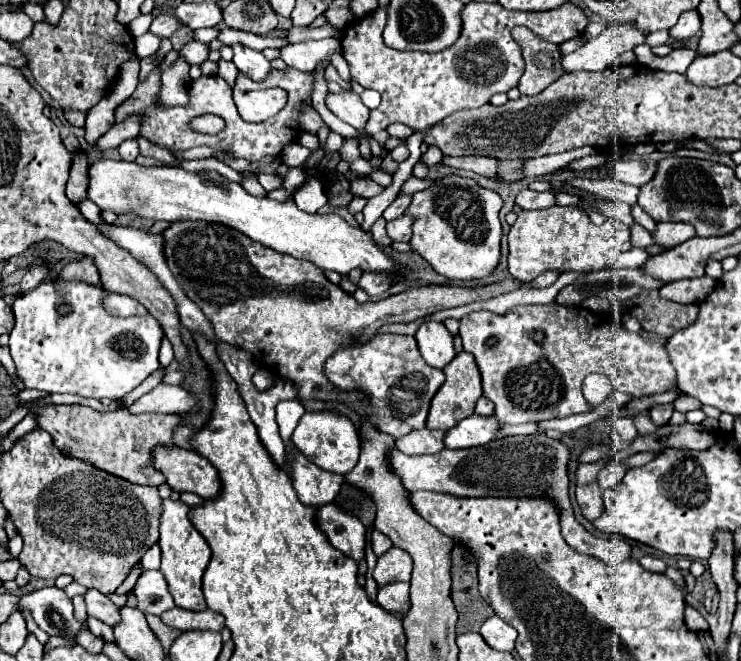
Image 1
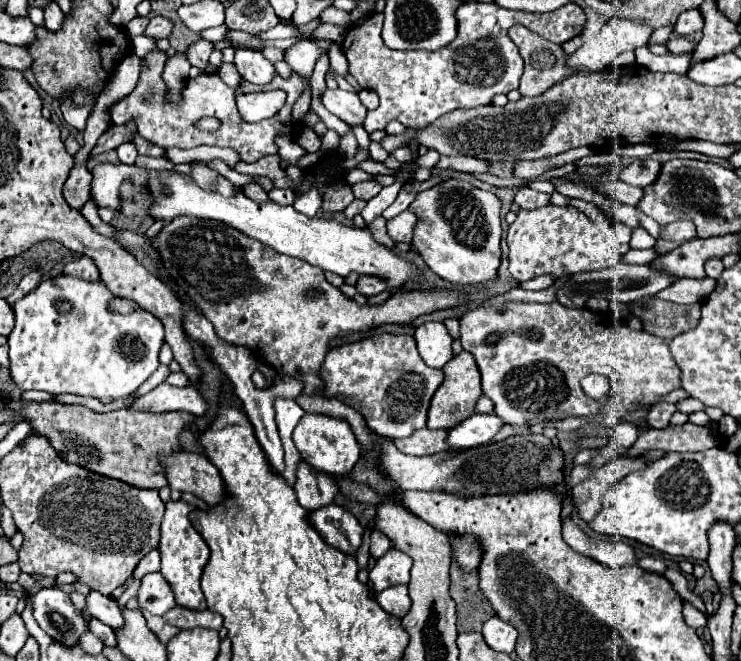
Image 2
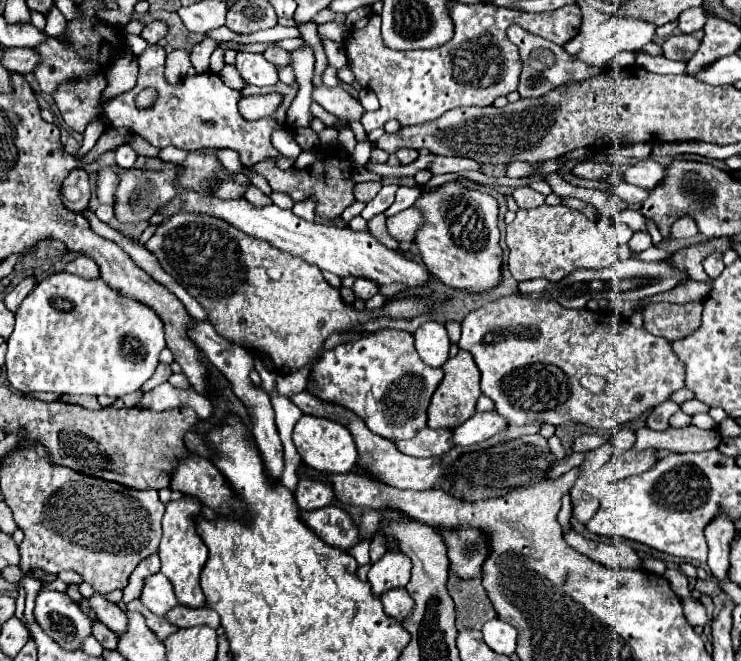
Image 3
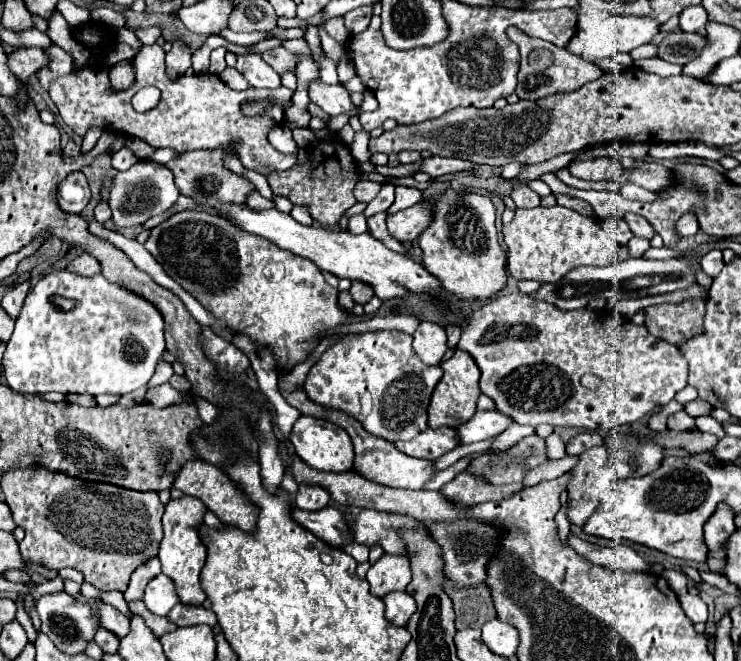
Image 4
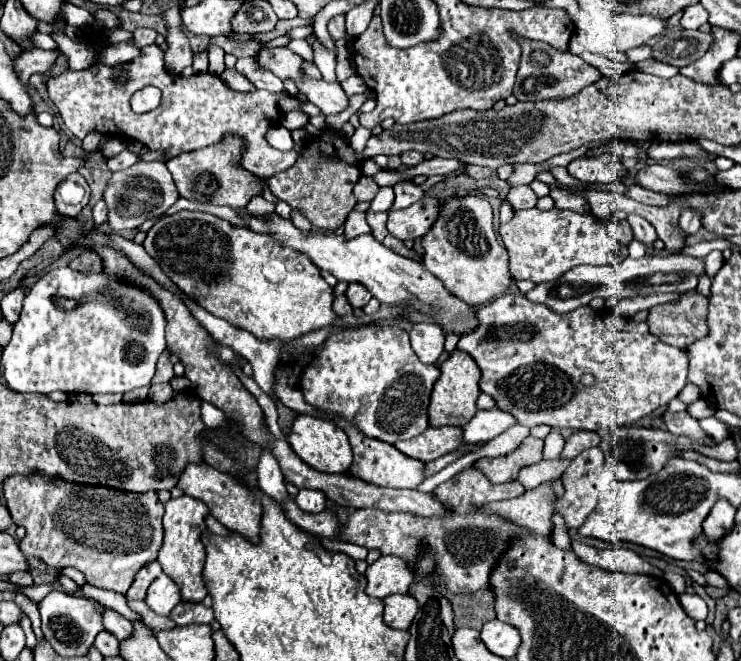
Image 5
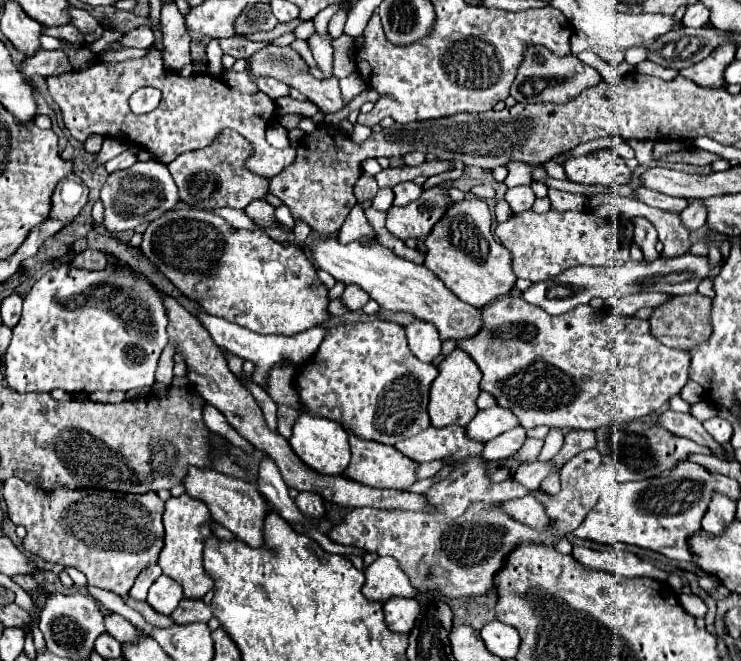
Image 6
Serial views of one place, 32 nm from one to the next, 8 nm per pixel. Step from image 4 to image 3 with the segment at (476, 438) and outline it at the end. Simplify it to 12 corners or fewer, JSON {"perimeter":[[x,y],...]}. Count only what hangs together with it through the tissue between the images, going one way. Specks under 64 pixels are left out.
{"perimeter":[[476,412],[452,430],[454,446],[486,442],[508,422],[496,412]]}

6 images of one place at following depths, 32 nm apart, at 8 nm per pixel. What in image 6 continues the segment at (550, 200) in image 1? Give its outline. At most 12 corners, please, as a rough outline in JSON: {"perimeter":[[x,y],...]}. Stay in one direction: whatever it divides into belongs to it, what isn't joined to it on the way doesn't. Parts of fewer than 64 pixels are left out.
{"perimeter":[[530,186],[508,188],[504,200],[514,212],[530,210],[536,196]]}

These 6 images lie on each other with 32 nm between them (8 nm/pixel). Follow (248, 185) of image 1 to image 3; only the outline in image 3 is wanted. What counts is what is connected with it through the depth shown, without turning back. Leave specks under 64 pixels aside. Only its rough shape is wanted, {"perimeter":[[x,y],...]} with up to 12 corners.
{"perimeter":[[254,184],[246,190],[246,200],[254,206],[272,204],[272,200]]}

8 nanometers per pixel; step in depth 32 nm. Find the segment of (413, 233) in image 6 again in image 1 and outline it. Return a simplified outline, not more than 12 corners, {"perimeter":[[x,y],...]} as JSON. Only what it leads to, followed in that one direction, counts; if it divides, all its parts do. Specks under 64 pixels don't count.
{"perimeter":[[400,216],[388,222],[392,242],[410,242],[412,218]]}

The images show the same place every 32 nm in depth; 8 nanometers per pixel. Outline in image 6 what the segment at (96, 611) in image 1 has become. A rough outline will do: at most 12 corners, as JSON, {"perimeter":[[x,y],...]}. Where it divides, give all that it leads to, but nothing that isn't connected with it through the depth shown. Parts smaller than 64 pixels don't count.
{"perimeter":[[106,614],[106,632],[132,642],[136,628],[120,614]]}

